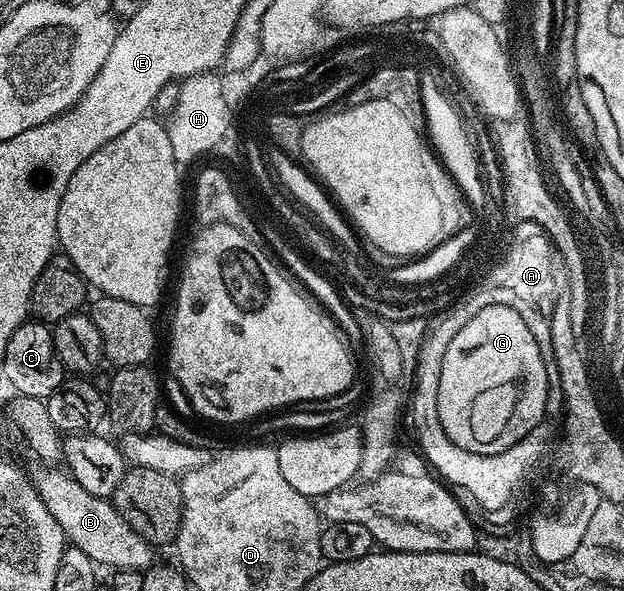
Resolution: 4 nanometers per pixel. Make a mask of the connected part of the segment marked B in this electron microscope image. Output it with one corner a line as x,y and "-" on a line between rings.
60,470
38,471
36,480
34,478
34,487
42,504
50,508
50,516
58,520
58,528
62,528
65,539
82,552
86,552
86,556
90,556
90,560
100,568
112,566
111,568
116,570
143,571
153,565
153,547
118,516
111,501
107,498
95,498
90,492
86,492
86,488
82,488
82,484
78,484
78,480
74,480
71,474

